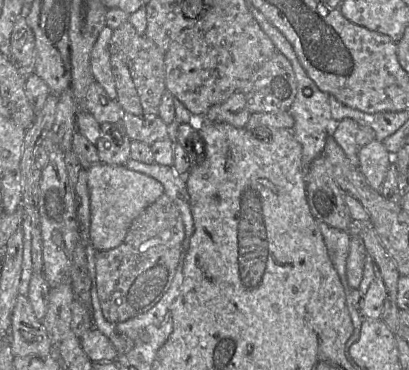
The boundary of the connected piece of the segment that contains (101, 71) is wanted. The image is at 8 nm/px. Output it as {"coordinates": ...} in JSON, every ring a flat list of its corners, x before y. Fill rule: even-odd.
{"coordinates":[[105,27,91,52,91,71,95,82,98,83,107,93,111,100,116,100,117,90,111,69,109,42,113,30]]}

